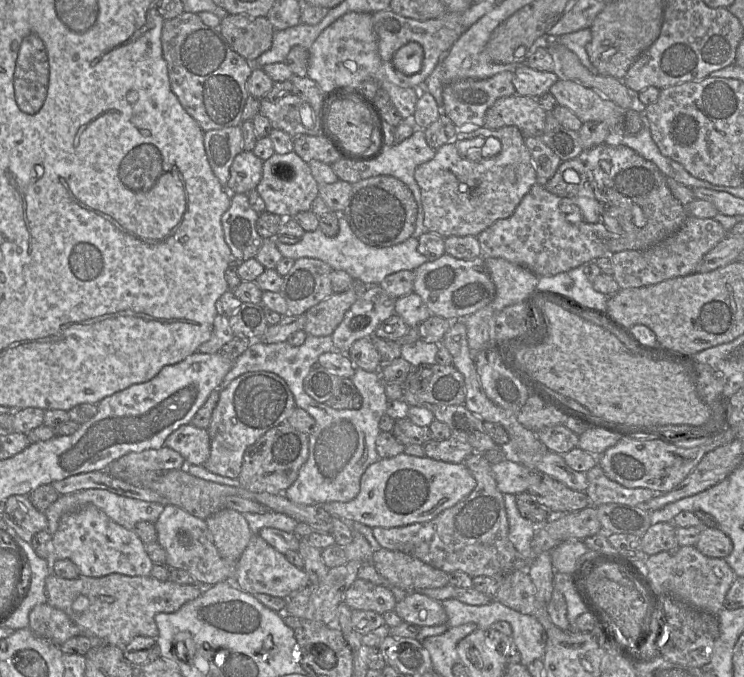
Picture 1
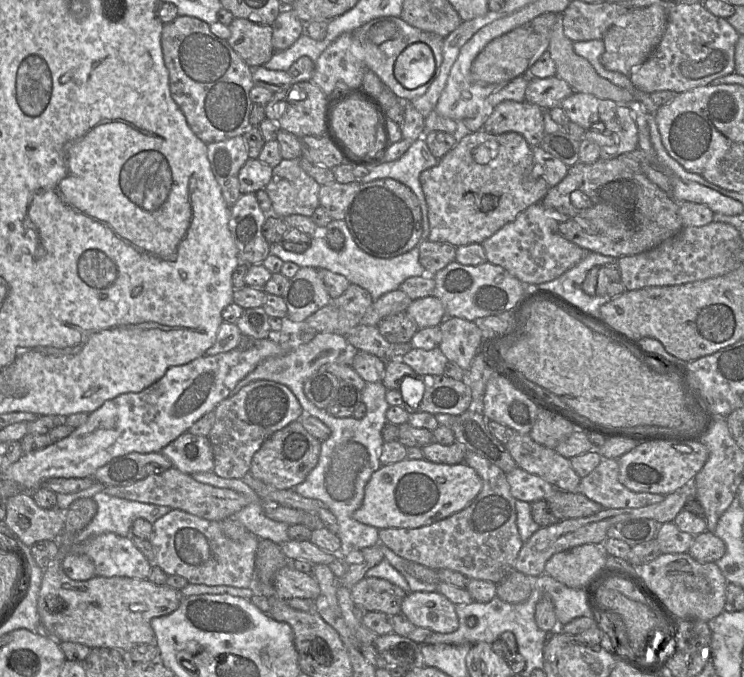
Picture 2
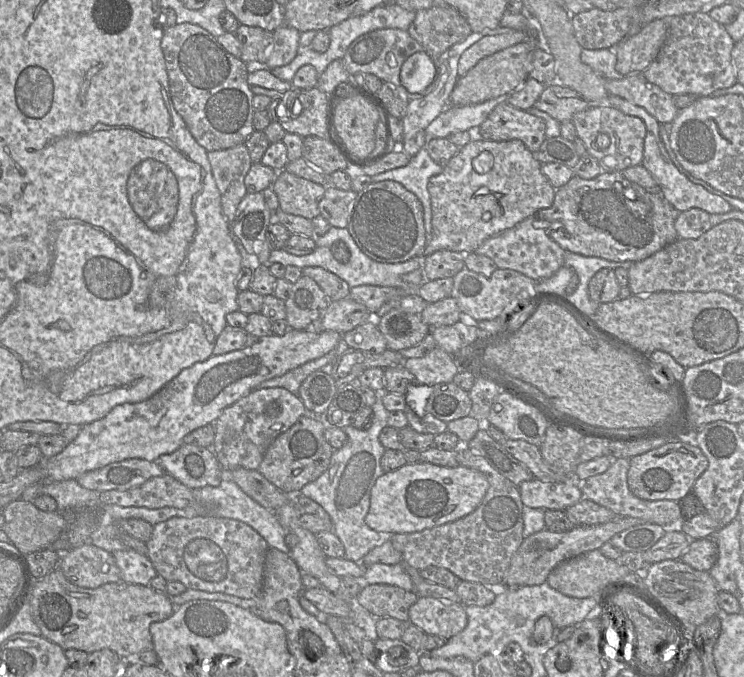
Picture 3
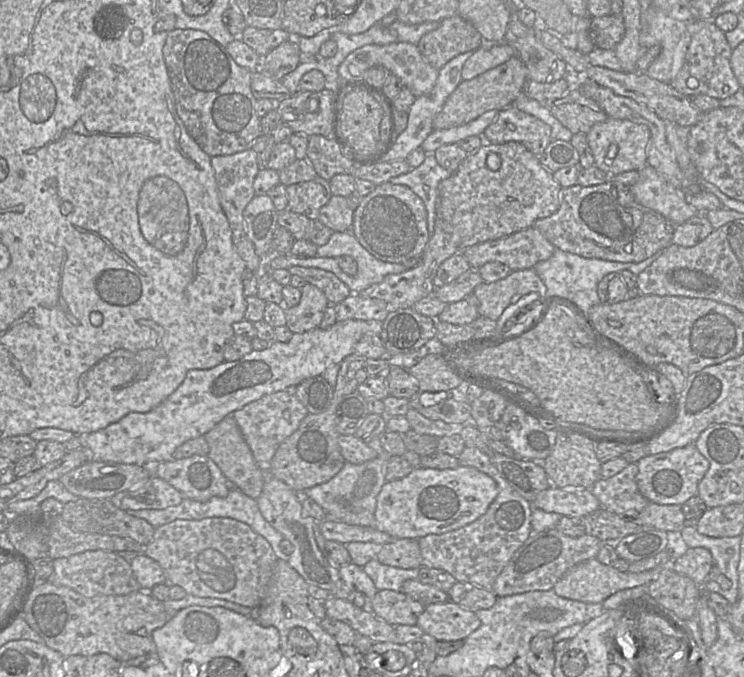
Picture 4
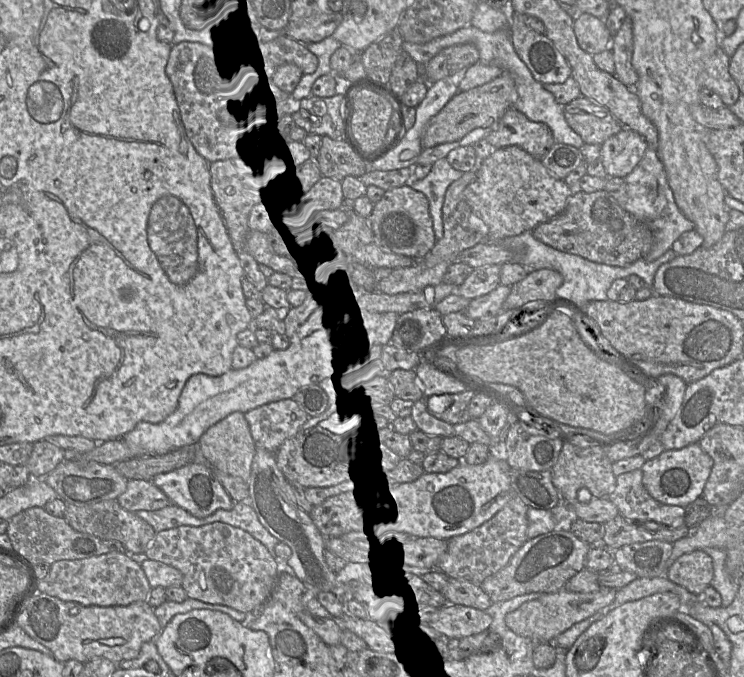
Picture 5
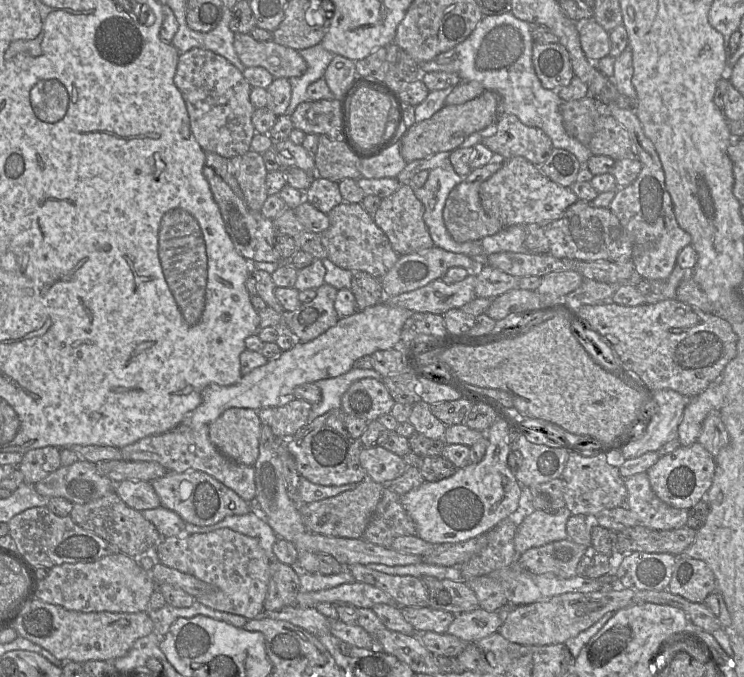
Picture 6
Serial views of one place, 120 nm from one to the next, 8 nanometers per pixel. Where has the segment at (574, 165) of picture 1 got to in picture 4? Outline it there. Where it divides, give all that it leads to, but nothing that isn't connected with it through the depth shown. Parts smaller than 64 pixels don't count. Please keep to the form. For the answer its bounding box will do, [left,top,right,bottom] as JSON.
[533,179,676,263]

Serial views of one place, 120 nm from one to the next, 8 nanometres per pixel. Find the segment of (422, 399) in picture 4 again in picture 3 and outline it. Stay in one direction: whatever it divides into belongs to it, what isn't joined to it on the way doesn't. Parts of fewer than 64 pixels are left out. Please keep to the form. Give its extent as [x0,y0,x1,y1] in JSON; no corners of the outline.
[405,382,472,423]

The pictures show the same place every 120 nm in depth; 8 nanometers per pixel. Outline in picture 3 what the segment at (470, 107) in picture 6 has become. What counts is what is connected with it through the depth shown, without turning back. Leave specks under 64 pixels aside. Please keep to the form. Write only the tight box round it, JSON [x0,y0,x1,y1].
[449,34,544,106]

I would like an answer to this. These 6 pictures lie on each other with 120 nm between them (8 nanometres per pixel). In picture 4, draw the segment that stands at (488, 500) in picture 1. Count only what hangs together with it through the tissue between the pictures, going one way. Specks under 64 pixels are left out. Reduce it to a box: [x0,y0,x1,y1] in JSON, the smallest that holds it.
[419,447,533,589]

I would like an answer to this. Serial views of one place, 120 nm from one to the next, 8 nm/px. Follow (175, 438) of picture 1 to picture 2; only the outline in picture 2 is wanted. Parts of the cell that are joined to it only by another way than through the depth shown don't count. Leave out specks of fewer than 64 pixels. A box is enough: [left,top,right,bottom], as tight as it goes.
[161,431,214,473]

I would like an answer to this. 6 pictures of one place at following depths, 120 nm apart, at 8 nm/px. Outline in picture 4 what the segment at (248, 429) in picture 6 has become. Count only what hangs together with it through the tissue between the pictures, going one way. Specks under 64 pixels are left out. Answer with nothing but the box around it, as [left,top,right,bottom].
[203,414,266,499]

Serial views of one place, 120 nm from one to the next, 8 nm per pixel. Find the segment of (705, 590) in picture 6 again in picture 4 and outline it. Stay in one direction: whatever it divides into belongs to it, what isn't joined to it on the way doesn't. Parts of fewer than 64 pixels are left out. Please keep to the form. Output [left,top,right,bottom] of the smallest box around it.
[672,547,714,586]

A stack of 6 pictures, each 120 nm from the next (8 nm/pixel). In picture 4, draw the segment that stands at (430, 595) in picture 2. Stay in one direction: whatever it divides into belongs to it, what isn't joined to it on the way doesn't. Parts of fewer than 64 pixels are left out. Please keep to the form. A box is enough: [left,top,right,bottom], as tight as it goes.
[416,599,480,641]

